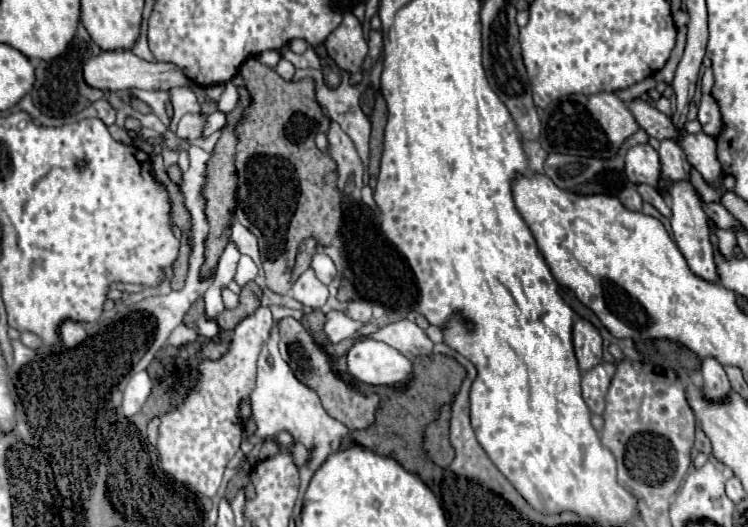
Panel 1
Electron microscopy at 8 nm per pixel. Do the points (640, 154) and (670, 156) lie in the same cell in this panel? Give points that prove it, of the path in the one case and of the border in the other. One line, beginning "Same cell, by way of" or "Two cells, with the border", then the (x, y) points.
Two cells, with the border (656, 147), (661, 158), (662, 170), (664, 170), (664, 179), (662, 180), (662, 184), (660, 184), (661, 189)

